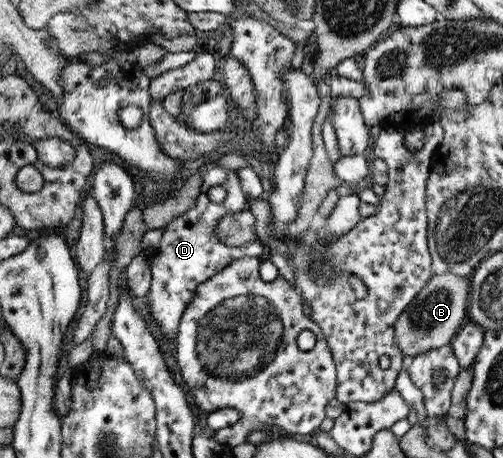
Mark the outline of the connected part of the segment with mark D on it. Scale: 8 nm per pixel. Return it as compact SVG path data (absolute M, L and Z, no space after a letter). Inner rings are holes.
M199 162L197 172L201 172L203 180L203 192L199 194L195 204L188 212L175 217L169 225L165 226L161 244L154 256L149 256L150 267L152 268L151 288L145 297L149 303L151 314L155 322L159 324L163 332L163 344L167 344L177 335L178 327L184 310L193 296L199 284L207 282L210 276L216 275L229 264L235 264L236 260L243 257L261 256L263 247L258 236L252 239L245 246L227 246L217 238L217 224L227 214L237 214L243 210L249 210L249 200L243 195L241 182L237 171L223 169L217 162ZM221 186L227 191L223 203L215 203L209 199L208 191L212 187Z

